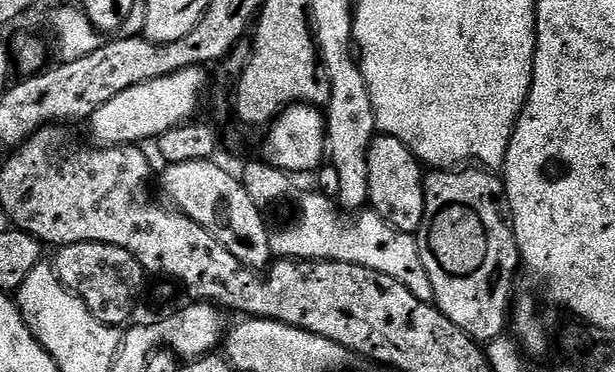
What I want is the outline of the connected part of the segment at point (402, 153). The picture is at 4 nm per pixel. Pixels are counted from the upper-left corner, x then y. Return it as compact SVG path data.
M384 133L374 138L367 157L367 173L369 174L368 206L376 211L395 229L413 235L420 231L425 216L425 181L423 164L395 137Z

